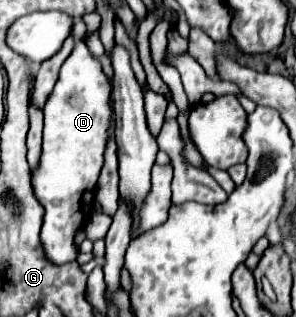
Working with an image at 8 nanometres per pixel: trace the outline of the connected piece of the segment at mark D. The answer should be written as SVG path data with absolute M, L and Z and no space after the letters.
M77 41L73 53L61 67L59 81L43 107L45 127L41 157L37 169L31 171L31 185L37 201L43 205L41 245L53 265L77 259L75 235L91 215L99 171L103 167L103 151L109 129L109 79L101 63L89 53L83 41Z

